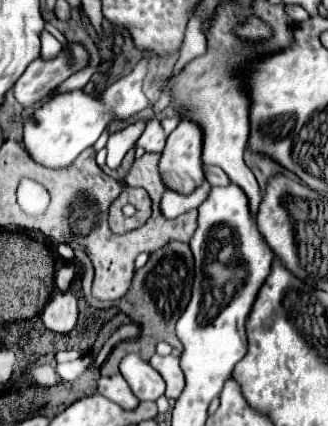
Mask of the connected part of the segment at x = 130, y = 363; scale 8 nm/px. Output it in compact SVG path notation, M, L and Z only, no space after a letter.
M127 355L121 361L119 371L139 401L155 401L165 393L163 377L159 377L159 373L139 355Z

